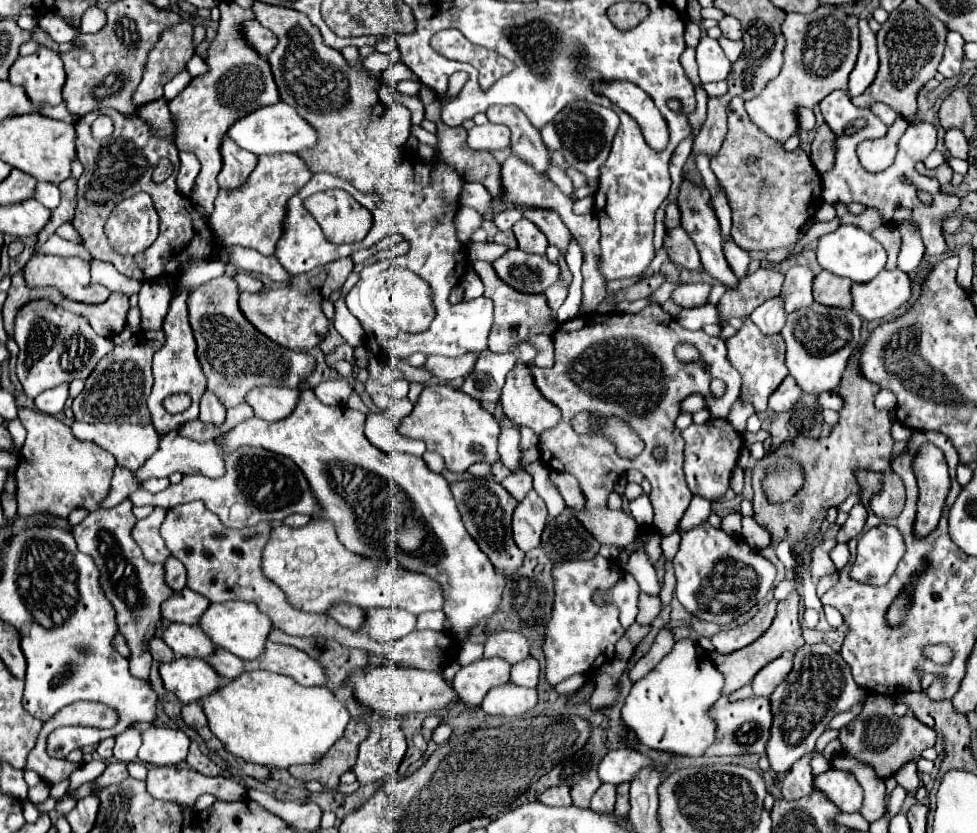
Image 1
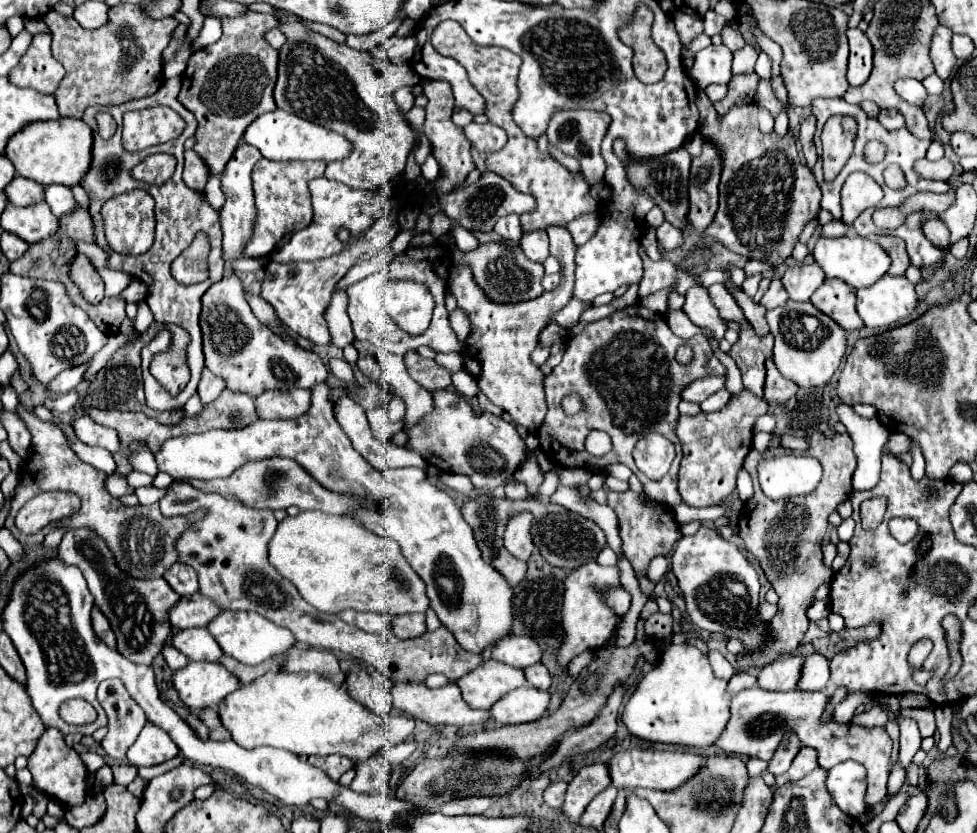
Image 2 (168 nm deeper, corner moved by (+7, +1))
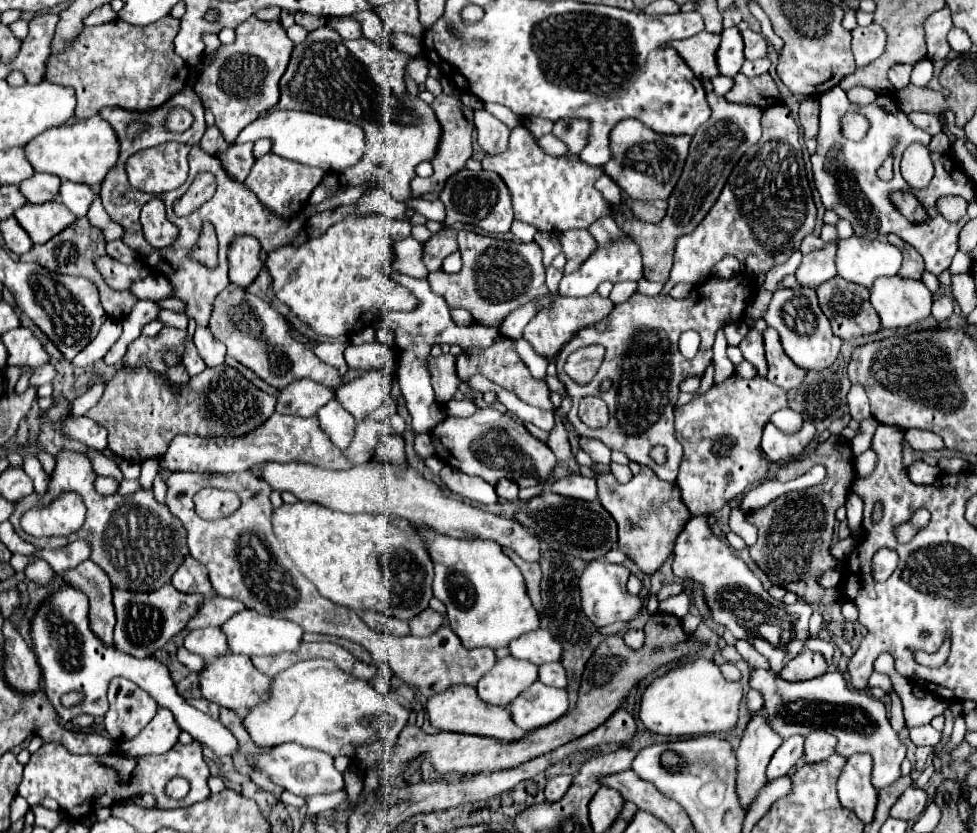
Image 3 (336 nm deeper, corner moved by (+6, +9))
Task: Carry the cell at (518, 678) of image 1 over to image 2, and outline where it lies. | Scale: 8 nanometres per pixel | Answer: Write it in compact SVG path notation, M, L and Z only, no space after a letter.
M540 663L540 665L532 665L528 669L524 669L526 677L528 677L528 683L536 689L542 689L542 691L548 691L550 685L552 685L552 675L548 673L548 669Z

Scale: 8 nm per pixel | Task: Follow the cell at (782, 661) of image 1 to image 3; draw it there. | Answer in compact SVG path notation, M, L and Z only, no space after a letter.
M803 649L785 669L781 669L779 677L785 681L807 681L815 679L827 671L827 663L821 653L813 653L811 649Z

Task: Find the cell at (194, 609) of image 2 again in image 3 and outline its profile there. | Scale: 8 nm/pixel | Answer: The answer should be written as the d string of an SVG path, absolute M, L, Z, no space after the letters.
M211 595L201 603L195 617L189 619L187 629L201 629L201 627L221 627L233 613L243 611L245 605L237 599L225 599L219 595Z

